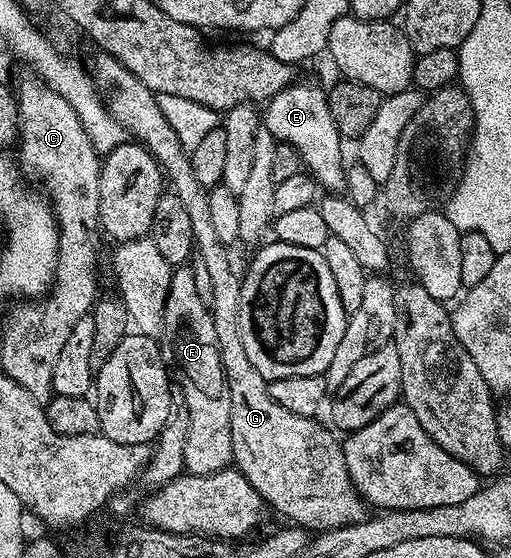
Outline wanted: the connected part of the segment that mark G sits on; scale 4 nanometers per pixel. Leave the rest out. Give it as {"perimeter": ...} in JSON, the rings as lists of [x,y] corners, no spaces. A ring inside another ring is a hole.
{"perimeter":[[[103,53],[97,54],[97,56],[92,67],[90,66],[90,74],[97,91],[100,92],[100,98],[104,100],[104,105],[113,119],[118,120],[124,126],[125,132],[133,140],[139,141],[159,160],[171,190],[178,197],[178,201],[182,201],[186,213],[190,216],[190,225],[194,228],[194,249],[198,254],[199,262],[204,264],[207,272],[210,273],[211,284],[214,287],[214,303],[210,308],[214,321],[214,333],[218,333],[222,369],[226,373],[226,381],[230,385],[230,441],[232,442],[232,463],[235,470],[242,472],[246,481],[250,481],[252,488],[258,492],[271,510],[273,507],[278,514],[288,518],[286,520],[289,524],[302,527],[309,533],[333,531],[369,518],[369,504],[365,503],[350,481],[341,440],[339,438],[336,440],[337,436],[327,426],[324,428],[319,423],[321,421],[319,418],[290,413],[290,409],[282,409],[282,405],[278,405],[278,401],[274,401],[274,397],[270,397],[269,380],[264,379],[262,373],[258,373],[258,369],[254,369],[250,357],[246,357],[246,349],[242,345],[242,333],[240,332],[241,276],[238,271],[236,275],[231,261],[228,260],[229,248],[218,241],[214,220],[210,218],[208,191],[194,177],[189,152],[184,151],[182,142],[178,141],[176,133],[166,121],[166,117],[162,115],[156,101],[156,92],[146,89],[146,85],[142,85],[142,81],[138,81],[138,77],[134,77],[134,73],[130,73],[130,69],[126,69],[114,57]]]}

